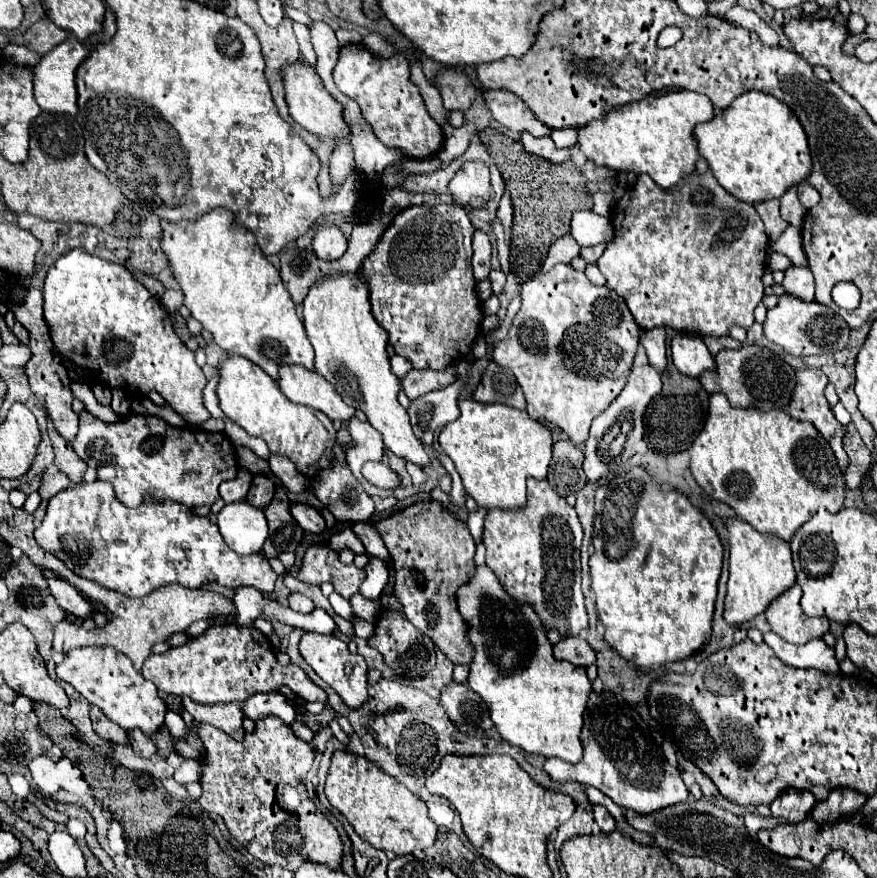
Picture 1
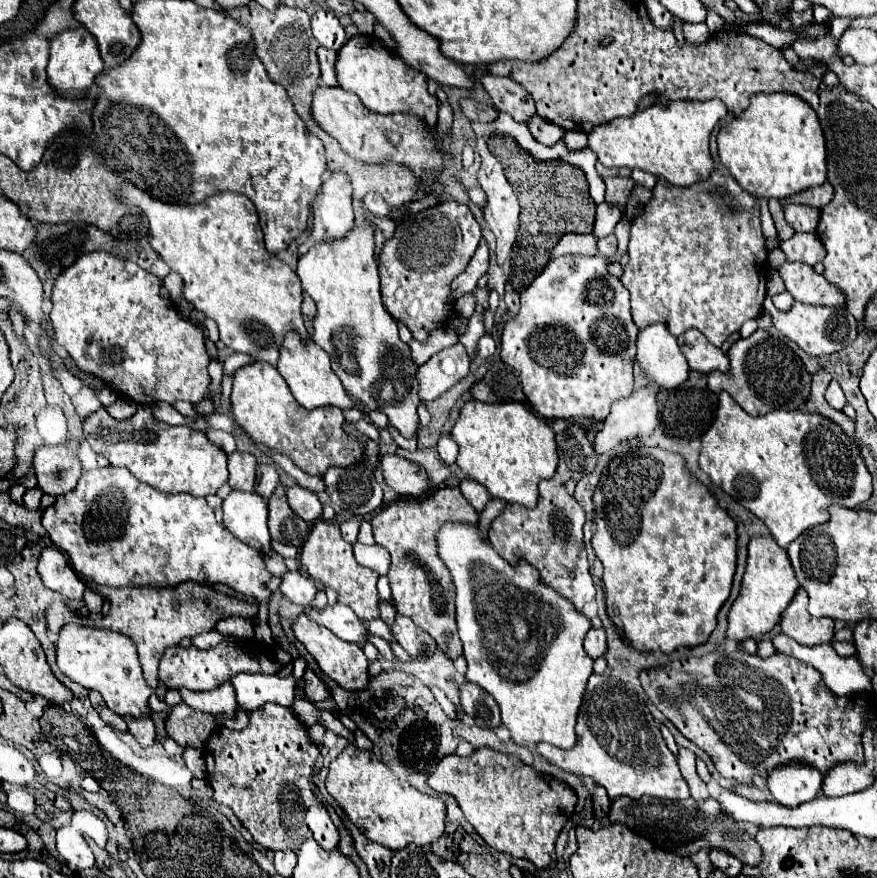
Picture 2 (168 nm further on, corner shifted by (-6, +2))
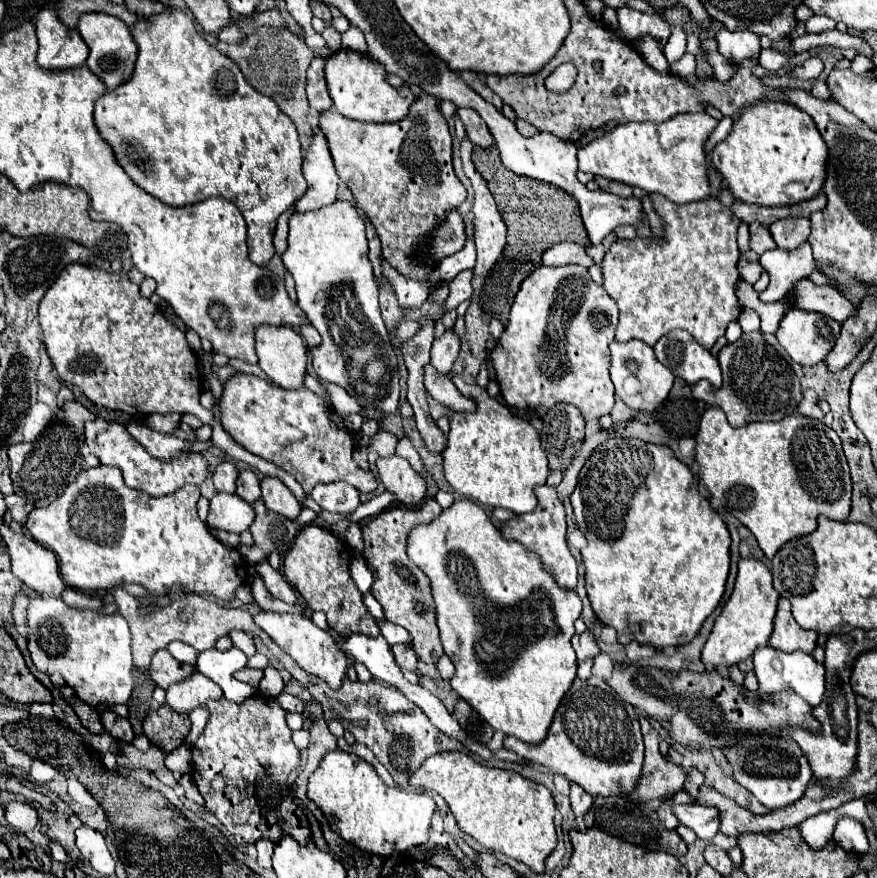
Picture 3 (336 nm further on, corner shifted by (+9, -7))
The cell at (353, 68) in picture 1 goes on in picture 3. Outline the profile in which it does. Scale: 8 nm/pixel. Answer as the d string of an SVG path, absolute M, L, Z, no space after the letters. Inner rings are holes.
M339 50L325 60L325 78L329 96L333 100L333 108L351 120L361 122L399 122L407 116L409 106L415 102L415 94L409 88L393 88L387 82L387 72L381 62L375 62L371 56Z

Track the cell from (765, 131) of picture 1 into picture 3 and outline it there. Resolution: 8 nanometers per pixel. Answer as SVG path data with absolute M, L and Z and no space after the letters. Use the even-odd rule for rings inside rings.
M761 100L733 118L729 136L713 148L711 160L737 200L757 206L787 206L813 198L821 190L827 146L809 114L787 102Z

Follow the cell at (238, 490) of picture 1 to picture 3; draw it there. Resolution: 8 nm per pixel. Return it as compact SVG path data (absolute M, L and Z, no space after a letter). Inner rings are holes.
M223 462L215 468L213 472L213 482L217 492L227 492L227 494L235 494L235 482L237 482L239 470L235 468L233 462Z

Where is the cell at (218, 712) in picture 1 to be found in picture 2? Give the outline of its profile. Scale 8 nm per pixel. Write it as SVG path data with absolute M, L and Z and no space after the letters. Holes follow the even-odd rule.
M224 683L220 685L220 689L212 689L208 693L196 693L196 691L188 691L188 689L180 689L182 701L190 707L194 707L196 711L204 711L204 713L212 713L212 715L222 715L228 719L234 719L238 701L236 701L236 693L232 689L232 683Z

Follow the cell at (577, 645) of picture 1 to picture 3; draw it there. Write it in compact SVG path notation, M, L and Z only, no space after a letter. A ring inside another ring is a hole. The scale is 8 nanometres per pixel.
M585 630L583 634L575 634L573 640L571 640L571 644L573 644L573 650L575 650L579 662L589 660L589 658L595 658L599 654L599 648L595 644L595 638L593 638L593 634L589 630Z

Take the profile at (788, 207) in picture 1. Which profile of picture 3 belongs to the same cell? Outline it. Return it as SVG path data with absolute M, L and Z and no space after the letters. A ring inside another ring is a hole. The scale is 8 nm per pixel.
M783 218L769 226L771 236L779 248L793 250L801 246L809 236L809 218Z

